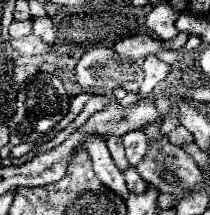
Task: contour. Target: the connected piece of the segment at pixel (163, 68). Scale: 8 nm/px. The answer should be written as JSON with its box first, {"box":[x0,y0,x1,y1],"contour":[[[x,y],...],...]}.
{"box":[138,56,170,97],"contour":[[[148,56],[148,58],[144,60],[144,64],[142,64],[142,70],[144,70],[146,78],[144,78],[144,82],[142,82],[142,88],[140,88],[138,95],[146,97],[168,76],[170,64],[162,62],[162,60],[156,58],[156,56]]]}

